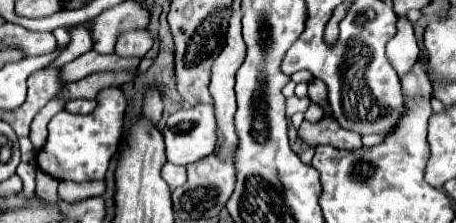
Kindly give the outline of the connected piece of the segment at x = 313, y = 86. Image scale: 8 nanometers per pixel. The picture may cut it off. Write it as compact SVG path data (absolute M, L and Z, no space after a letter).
M313 79L309 83L309 97L311 97L311 101L319 103L325 109L325 115L331 115L331 109L327 105L327 97L325 97L325 87L323 87L323 83L319 79Z

